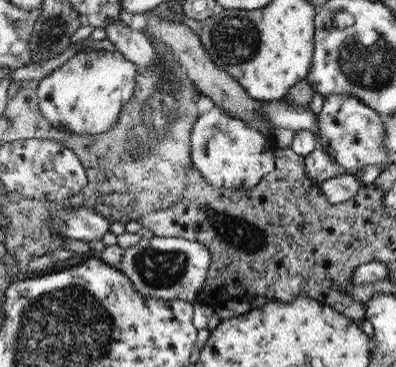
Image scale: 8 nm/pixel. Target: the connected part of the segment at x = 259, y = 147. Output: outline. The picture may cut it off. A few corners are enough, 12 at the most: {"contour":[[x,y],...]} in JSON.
{"contour":[[216,106],[194,124],[210,185],[252,188],[276,170],[268,138]]}

